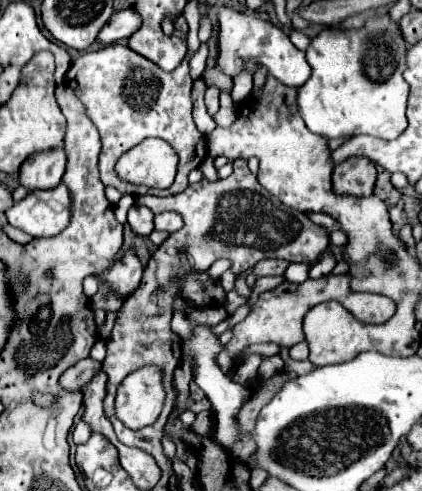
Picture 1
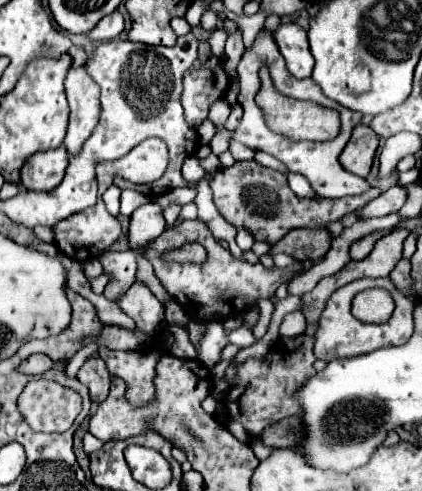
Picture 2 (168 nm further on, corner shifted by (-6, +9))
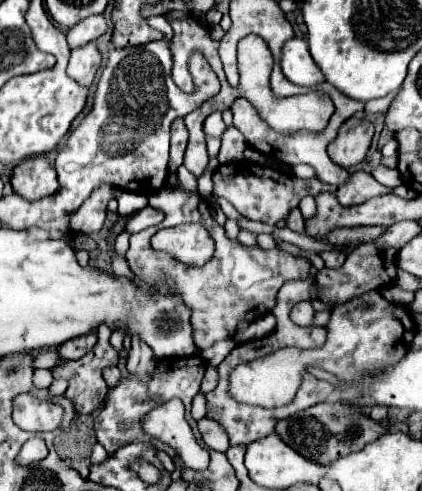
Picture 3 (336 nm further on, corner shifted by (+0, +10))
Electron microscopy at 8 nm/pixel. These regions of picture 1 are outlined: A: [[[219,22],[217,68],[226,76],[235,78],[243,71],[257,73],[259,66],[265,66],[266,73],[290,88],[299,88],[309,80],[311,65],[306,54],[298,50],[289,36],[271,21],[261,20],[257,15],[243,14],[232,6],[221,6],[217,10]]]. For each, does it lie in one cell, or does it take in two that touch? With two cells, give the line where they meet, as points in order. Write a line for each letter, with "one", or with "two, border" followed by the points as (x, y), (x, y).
A: one

